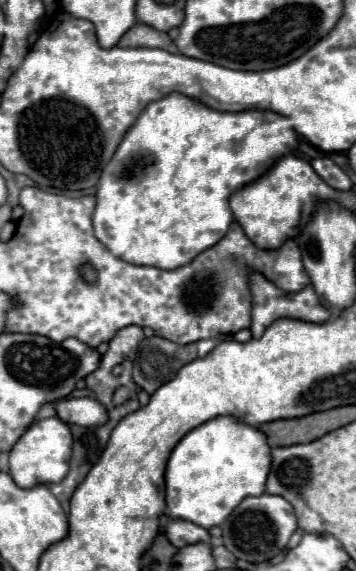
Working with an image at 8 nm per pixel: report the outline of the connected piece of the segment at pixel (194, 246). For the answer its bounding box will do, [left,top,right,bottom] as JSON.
[94,92,298,270]

